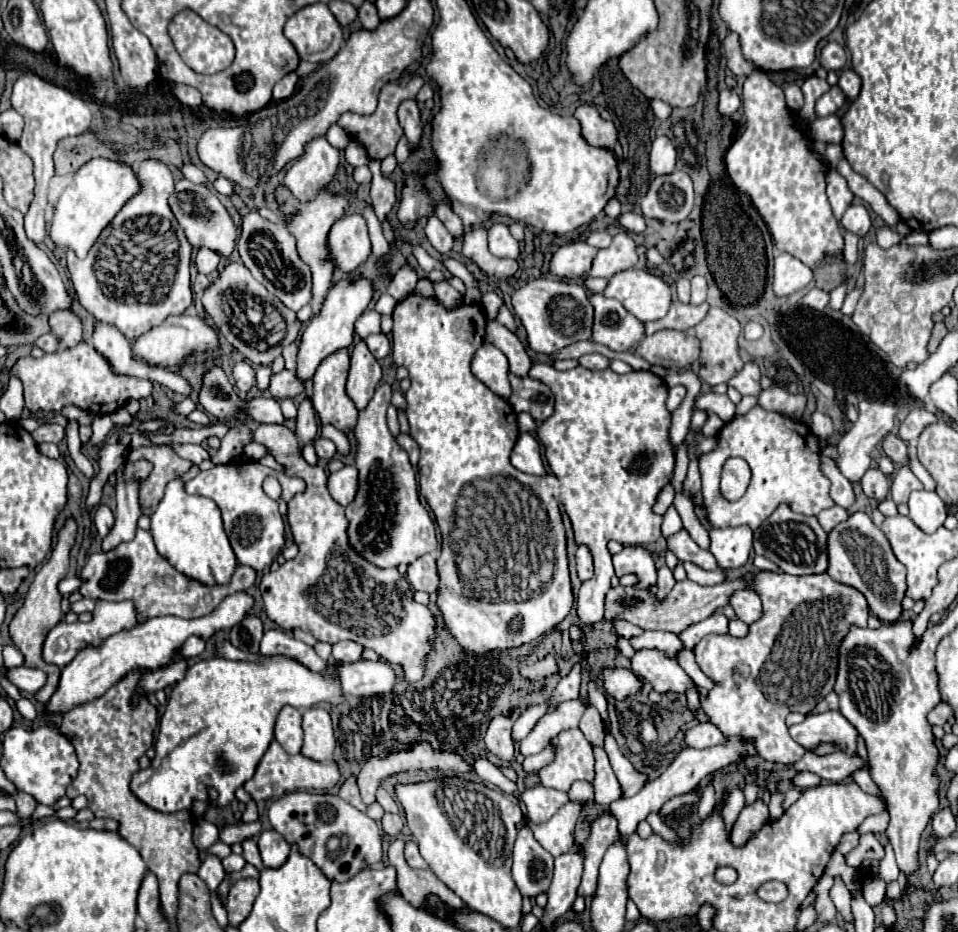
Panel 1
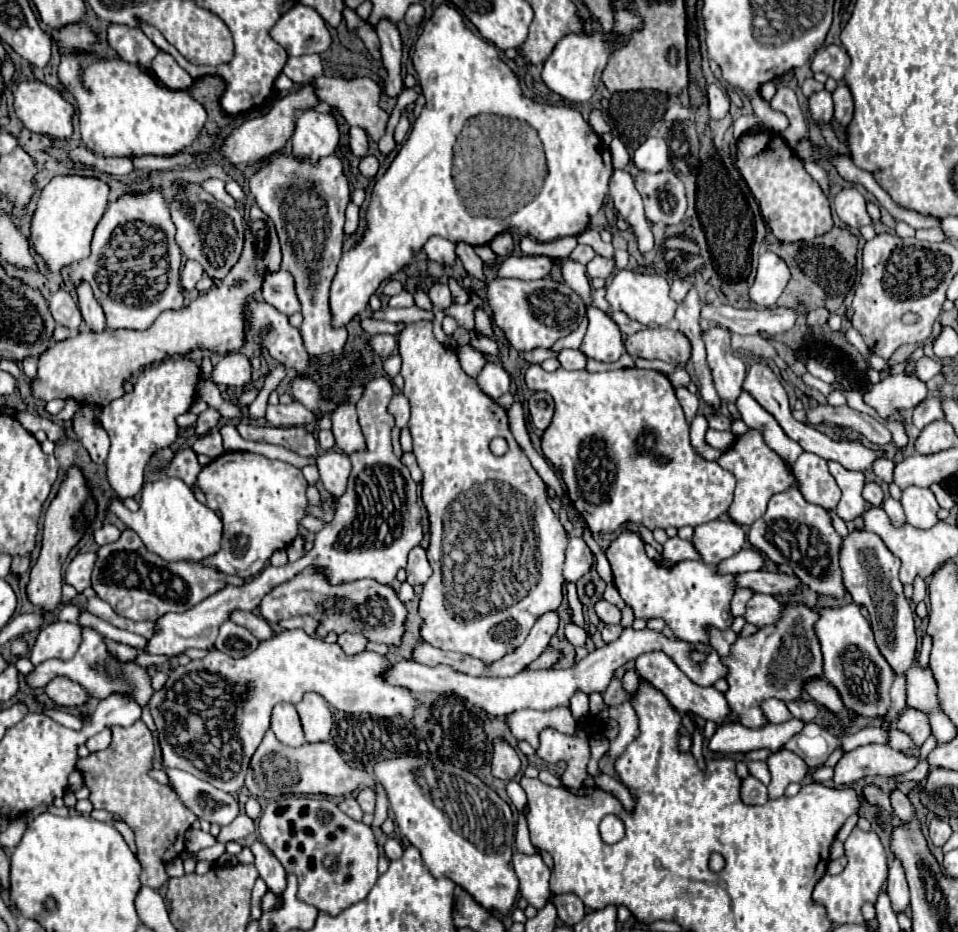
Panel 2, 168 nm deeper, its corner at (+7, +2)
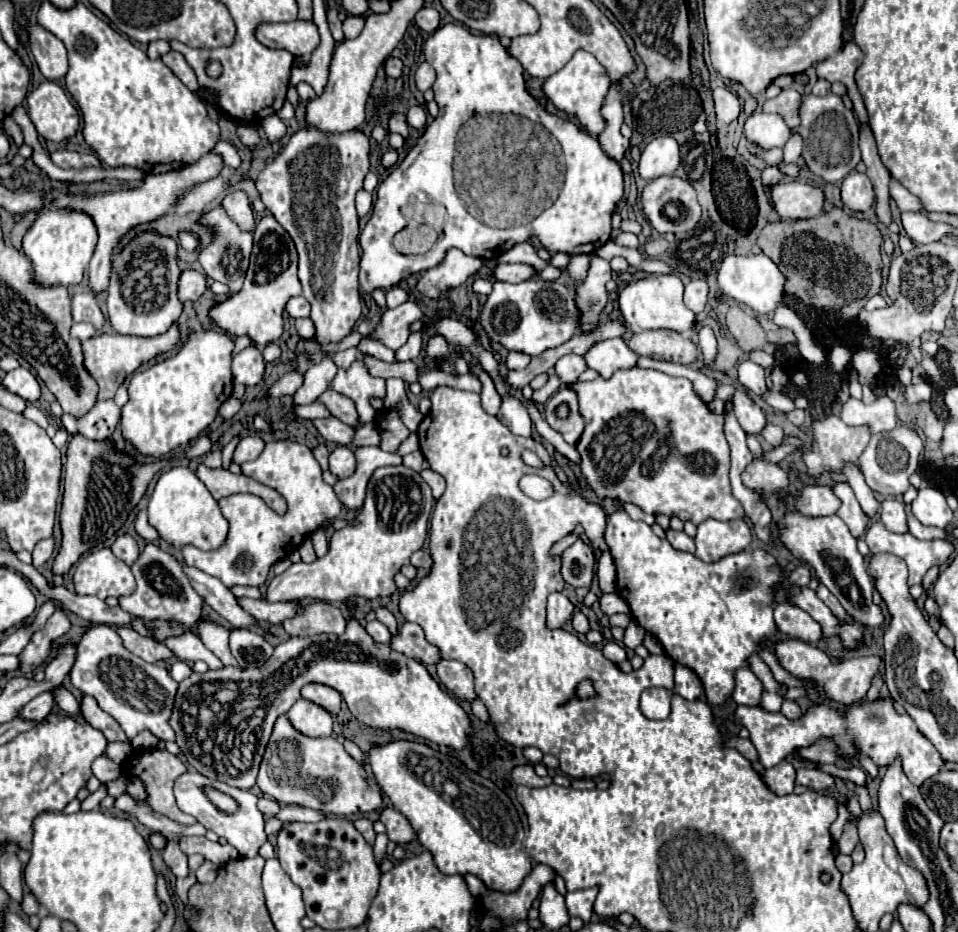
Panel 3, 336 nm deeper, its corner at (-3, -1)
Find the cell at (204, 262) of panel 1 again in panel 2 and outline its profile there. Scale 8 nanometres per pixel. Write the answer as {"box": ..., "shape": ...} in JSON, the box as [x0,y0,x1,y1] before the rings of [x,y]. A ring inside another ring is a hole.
{"box":[180,259,204,289],"shape":[[[188,259],[188,261],[184,263],[182,275],[180,275],[180,285],[182,285],[184,289],[194,289],[196,281],[200,281],[200,277],[202,277],[202,275],[204,275],[204,271],[202,271],[202,265],[200,265],[198,261],[192,261],[192,259]]]}

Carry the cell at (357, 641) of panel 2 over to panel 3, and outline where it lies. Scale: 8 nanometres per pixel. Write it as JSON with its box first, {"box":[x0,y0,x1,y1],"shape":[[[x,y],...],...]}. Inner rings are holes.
{"box":[366,620,392,644],"shape":[[[378,620],[368,622],[368,624],[366,624],[366,632],[368,632],[376,642],[382,642],[382,644],[386,644],[386,642],[392,638],[390,630],[388,630],[382,622],[378,622]]]}

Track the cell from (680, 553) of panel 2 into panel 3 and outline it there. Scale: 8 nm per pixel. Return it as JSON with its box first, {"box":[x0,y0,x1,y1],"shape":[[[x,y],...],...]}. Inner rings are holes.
{"box":[666,528,694,552],"shape":[[[672,528],[666,530],[666,540],[676,548],[676,550],[684,550],[684,552],[694,552],[694,540],[690,536],[686,536],[684,532],[676,532]]]}

